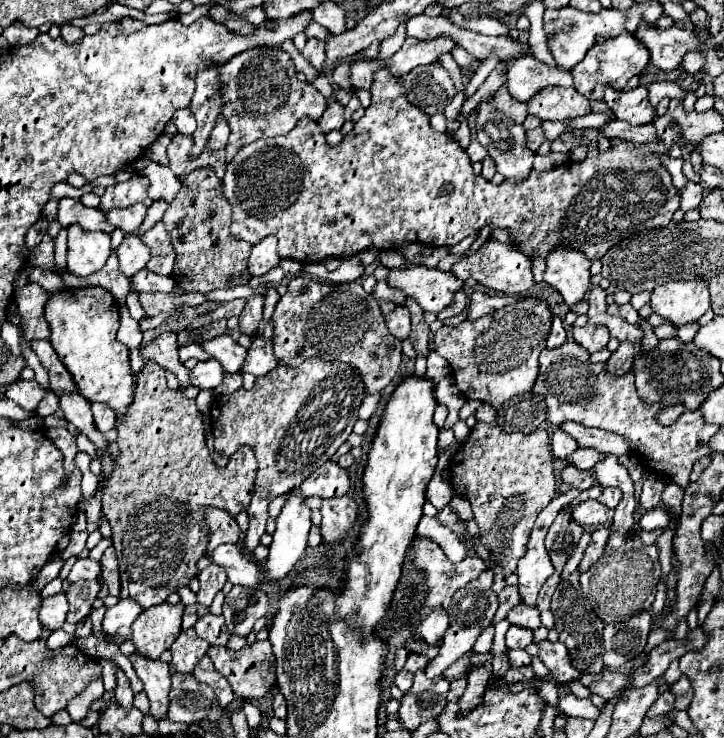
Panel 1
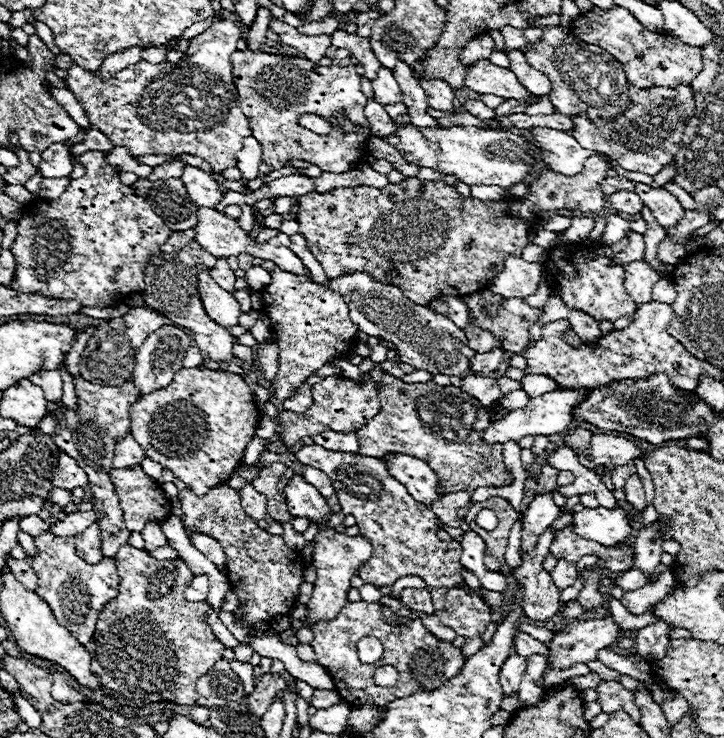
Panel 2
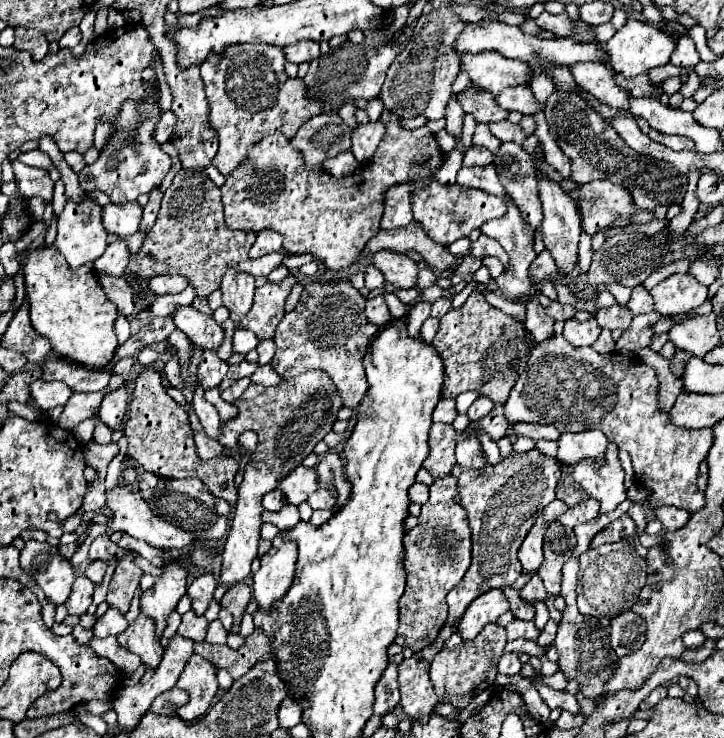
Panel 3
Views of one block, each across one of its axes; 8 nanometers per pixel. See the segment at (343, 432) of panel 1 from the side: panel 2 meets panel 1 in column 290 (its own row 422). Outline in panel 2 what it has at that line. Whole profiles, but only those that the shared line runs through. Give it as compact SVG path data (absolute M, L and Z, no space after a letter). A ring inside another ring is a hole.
M382 372L378 400L378 414L356 432L360 444L358 454L374 458L384 458L390 452L418 456L434 470L448 494L462 490L474 492L480 486L512 484L512 472L502 470L502 446L482 442L484 430L492 422L490 414L460 388L438 386L434 382L406 384Z

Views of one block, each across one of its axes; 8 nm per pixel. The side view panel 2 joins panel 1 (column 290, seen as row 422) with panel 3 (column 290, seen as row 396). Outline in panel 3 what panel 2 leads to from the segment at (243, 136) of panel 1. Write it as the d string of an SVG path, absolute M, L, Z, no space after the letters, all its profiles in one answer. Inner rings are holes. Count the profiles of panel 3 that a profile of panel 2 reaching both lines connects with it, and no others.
M228 46L224 54L212 54L212 58L200 66L200 76L210 100L210 126L218 132L220 138L220 148L212 166L222 176L230 176L230 172L244 160L248 148L260 142L260 138L274 132L284 132L286 138L292 138L308 118L324 112L322 102L306 98L306 84L300 78L290 78L284 72L284 62L286 58L280 46Z

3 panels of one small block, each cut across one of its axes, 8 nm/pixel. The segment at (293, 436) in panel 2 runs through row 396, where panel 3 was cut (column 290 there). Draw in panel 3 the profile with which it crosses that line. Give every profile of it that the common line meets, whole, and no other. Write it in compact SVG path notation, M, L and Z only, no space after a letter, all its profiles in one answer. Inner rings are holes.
M318 280L318 282L306 284L298 306L290 314L286 314L276 328L274 342L278 350L276 350L276 356L272 358L274 372L280 374L282 378L292 378L292 376L302 374L304 370L320 368L334 380L336 388L340 390L340 396L344 398L344 406L356 408L360 400L364 398L364 394L368 392L368 382L366 382L362 360L364 360L364 354L368 354L374 336L380 332L380 328L366 318L364 308L366 308L366 298L350 284L350 280L342 280L342 282Z

